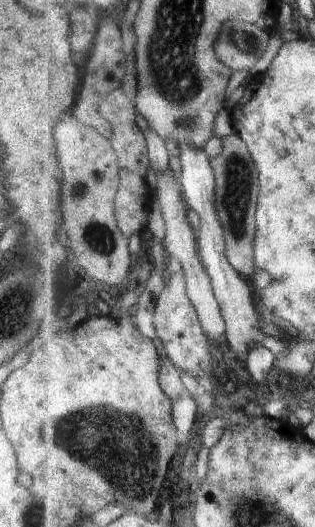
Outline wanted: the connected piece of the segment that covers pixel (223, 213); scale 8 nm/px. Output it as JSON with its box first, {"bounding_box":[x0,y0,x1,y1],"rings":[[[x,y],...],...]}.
{"bounding_box":[210,134,259,279],"rings":[[[231,134],[223,138],[224,147],[222,153],[210,158],[212,168],[217,178],[217,210],[223,228],[225,228],[225,240],[227,240],[227,256],[231,264],[246,279],[255,276],[257,266],[257,248],[255,236],[257,236],[257,204],[259,204],[259,168],[255,164],[252,151],[247,142],[239,134]]]}

